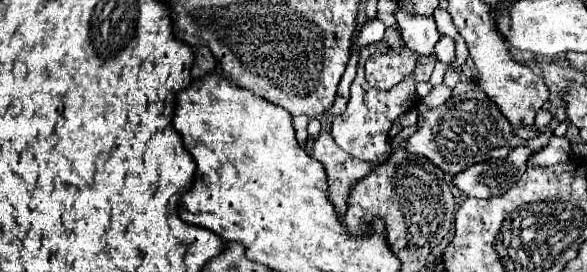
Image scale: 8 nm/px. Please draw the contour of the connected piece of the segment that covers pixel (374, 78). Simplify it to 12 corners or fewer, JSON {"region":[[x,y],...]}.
{"region":[[392,28],[384,40],[392,50],[370,56],[366,82],[380,90],[414,72],[418,56]]}

